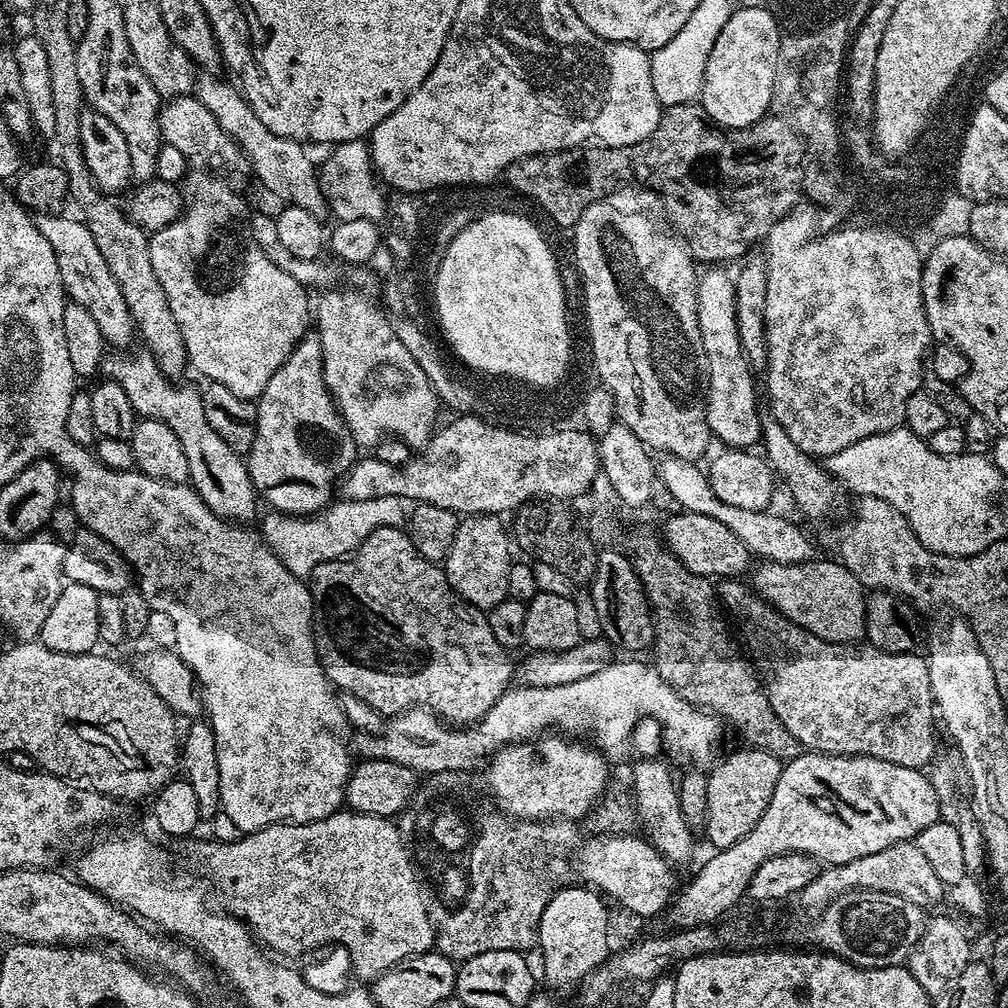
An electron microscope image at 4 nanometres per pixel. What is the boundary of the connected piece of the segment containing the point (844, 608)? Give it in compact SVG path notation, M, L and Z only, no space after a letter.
M813 558L796 564L787 564L761 559L751 569L750 583L767 604L774 605L798 626L810 630L810 634L832 644L856 642L864 636L866 592L843 563L833 560Z

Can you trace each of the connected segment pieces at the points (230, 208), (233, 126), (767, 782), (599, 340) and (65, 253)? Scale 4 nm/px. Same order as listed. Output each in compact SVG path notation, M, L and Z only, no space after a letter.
M192 170L184 177L182 192L188 205L177 220L151 233L150 262L154 265L154 274L158 274L158 282L162 282L162 290L166 290L166 302L170 302L170 310L174 310L178 330L182 330L189 365L196 367L204 378L222 382L222 386L234 390L238 398L255 401L266 382L274 378L274 370L286 362L296 343L309 331L309 293L294 282L286 270L278 270L278 266L266 258L255 236L236 233L244 216L243 198L226 181L219 180L216 177L219 175L203 171Z
M216 74L201 75L196 81L194 94L202 106L206 106L206 110L218 118L219 127L240 143L244 156L249 160L250 172L260 179L262 187L269 188L278 199L284 200L280 202L297 204L302 206L302 210L310 210L310 214L327 217L330 212L328 200L320 189L317 165L312 165L312 160L308 157L309 149L301 141L282 138L274 134L274 130L268 130L262 118L254 114L243 91L235 83L227 84L220 78Z
M751 746L741 747L741 752L732 752L728 757L717 759L707 773L708 785L706 786L706 814L702 827L703 834L708 835L708 840L713 849L719 850L726 846L734 846L738 838L746 838L754 826L758 826L758 818L766 814L766 806L770 806L770 798L774 795L774 786L778 786L778 778L782 762L774 754L764 752L760 748Z
M593 202L587 205L575 221L575 223L577 222L576 233L570 236L571 244L575 248L576 268L578 273L580 272L581 278L584 279L584 312L588 315L588 336L592 339L592 360L596 363L597 374L600 375L599 383L607 392L611 392L619 423L625 424L630 430L634 430L634 434L638 434L640 441L649 450L655 450L657 453L667 456L699 461L701 459L699 456L707 450L708 443L713 443L714 437L706 418L708 363L702 350L702 334L700 333L698 314L696 313L697 261L688 251L688 245L679 235L671 236L666 229L659 228L650 217L643 216L640 212L623 212L622 209L615 208L614 205L608 203Z
M40 214L35 217L42 238L46 238L46 242L50 242L50 250L54 250L67 299L90 310L90 315L94 317L94 322L98 322L98 330L102 330L105 341L111 347L112 344L116 347L113 349L127 349L132 336L134 340L134 325L126 306L126 298L122 298L122 290L118 290L118 282L114 282L114 274L110 274L110 266L106 266L106 258L102 258L102 250L98 250L94 234L90 234L87 223L68 215Z

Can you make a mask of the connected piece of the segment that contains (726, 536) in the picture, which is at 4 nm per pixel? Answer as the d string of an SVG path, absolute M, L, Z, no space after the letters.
M676 510L662 527L662 540L688 570L699 576L740 578L749 571L754 560L752 552L737 534L706 514Z

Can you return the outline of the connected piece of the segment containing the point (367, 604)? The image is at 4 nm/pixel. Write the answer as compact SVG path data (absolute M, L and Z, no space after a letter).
M403 527L374 530L351 556L322 562L312 571L310 591L312 598L324 598L322 610L314 610L314 618L322 618L322 626L336 636L336 642L358 658L366 658L366 652L388 652L392 650L390 646L408 646L392 652L416 652L422 656L416 658L420 660L420 672L331 672L328 675L341 693L356 695L385 718L419 706L429 708L453 726L471 726L484 717L486 710L513 683L514 660L512 664L509 649L494 638L487 615L456 595L443 567L422 558Z

